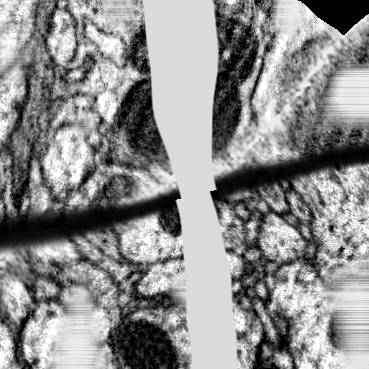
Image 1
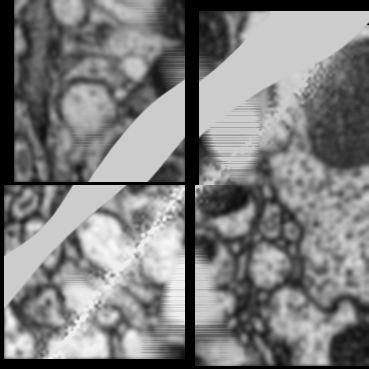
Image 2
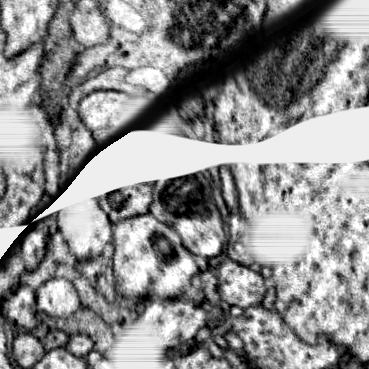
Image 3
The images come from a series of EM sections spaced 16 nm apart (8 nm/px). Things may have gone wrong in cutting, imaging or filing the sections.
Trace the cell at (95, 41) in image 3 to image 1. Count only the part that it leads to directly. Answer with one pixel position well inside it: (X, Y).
(62, 45)

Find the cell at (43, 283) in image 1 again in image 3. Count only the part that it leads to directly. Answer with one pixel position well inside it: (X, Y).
(55, 339)

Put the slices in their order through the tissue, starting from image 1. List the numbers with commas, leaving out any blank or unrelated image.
1, 2, 3

